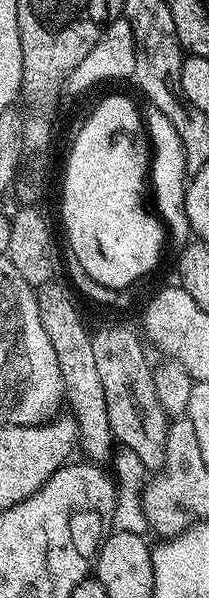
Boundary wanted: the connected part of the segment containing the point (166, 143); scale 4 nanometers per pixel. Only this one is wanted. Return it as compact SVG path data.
M149 106L143 114L143 121L146 127L146 137L150 141L151 159L150 159L150 177L149 184L151 194L155 196L155 210L158 217L166 227L170 245L176 248L184 247L192 237L190 221L187 220L185 206L187 179L189 169L186 164L186 152L183 148L182 140L179 139L178 132L171 125L171 120L164 116L154 106Z

